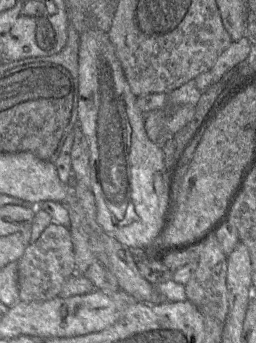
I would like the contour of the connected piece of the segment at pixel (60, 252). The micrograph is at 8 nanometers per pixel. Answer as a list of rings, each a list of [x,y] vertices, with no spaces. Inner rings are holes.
[[[52,222],[39,239],[27,246],[18,261],[19,299],[23,302],[47,301],[59,297],[64,283],[77,271],[72,237],[68,228]]]

